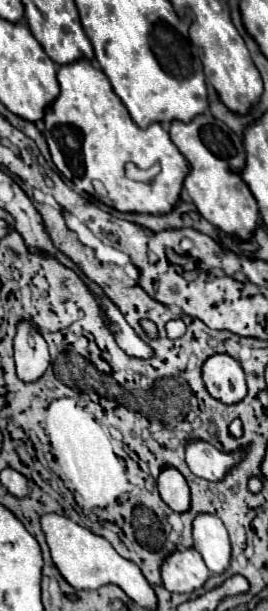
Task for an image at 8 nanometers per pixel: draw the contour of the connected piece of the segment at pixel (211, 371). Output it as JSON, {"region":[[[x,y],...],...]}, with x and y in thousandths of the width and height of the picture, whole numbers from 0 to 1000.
{"region":[[[791,581],[754,601],[776,643],[828,660],[888,660],[918,650],[910,607],[858,581]]]}

